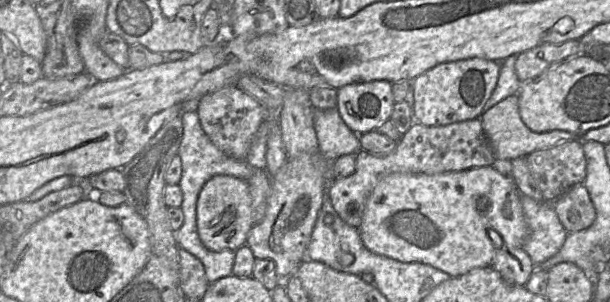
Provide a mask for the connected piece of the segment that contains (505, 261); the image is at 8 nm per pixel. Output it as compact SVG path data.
M489 230L488 233L495 248L492 268L500 274L506 284L524 286L534 270L529 256L522 248L505 246L495 231Z

